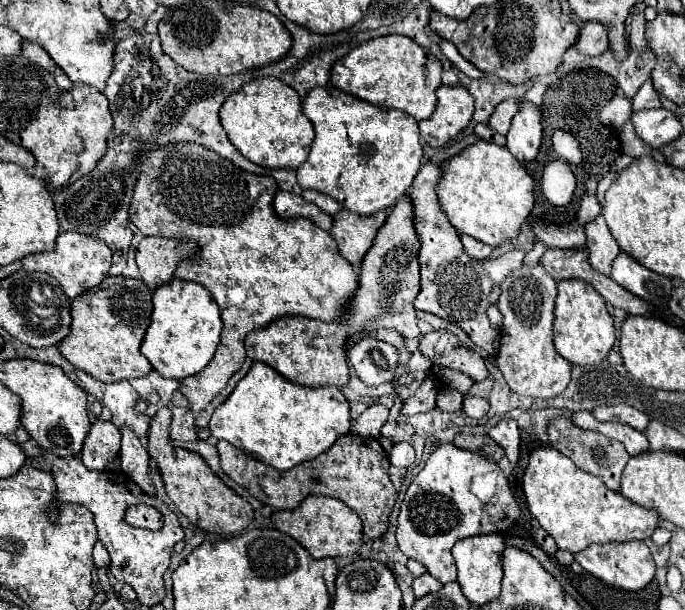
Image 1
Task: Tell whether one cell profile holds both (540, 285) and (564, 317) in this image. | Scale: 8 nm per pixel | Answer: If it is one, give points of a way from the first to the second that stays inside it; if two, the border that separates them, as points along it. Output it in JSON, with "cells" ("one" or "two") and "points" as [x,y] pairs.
{"cells":"two","points":[[557,282],[558,293],[557,298],[555,299],[554,306],[553,343],[555,349],[569,363],[572,363],[572,366]]}

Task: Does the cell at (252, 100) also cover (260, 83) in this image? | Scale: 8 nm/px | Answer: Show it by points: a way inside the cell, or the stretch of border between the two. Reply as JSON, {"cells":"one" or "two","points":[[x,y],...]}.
{"cells":"one","points":[[263,100]]}

